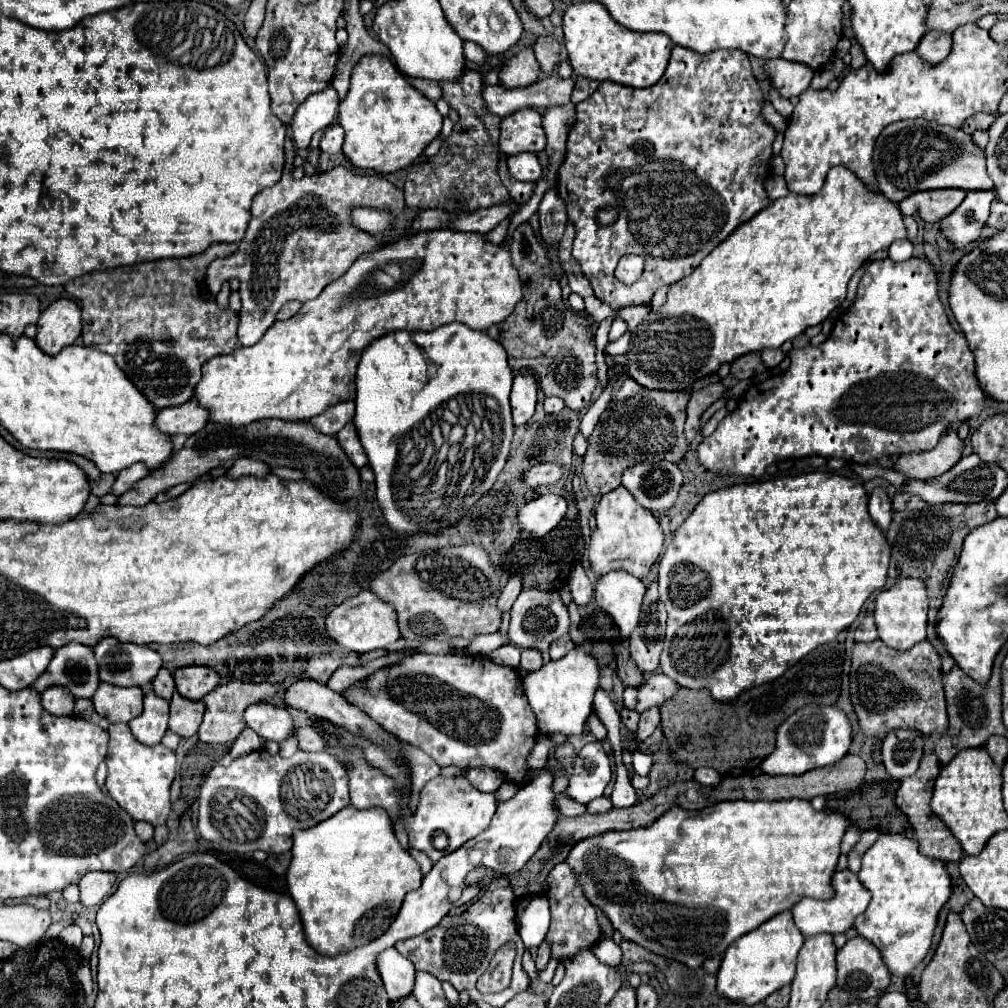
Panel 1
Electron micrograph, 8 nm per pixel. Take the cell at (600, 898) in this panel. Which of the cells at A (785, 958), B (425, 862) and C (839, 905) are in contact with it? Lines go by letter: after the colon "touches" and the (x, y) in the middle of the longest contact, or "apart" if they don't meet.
A: touches (754, 928)
B: apart
C: touches (816, 898)

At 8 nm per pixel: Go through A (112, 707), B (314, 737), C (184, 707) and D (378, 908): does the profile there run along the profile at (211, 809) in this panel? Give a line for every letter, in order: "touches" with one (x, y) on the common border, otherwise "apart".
A: apart
B: touches (311, 752)
C: apart
D: touches (315, 825)

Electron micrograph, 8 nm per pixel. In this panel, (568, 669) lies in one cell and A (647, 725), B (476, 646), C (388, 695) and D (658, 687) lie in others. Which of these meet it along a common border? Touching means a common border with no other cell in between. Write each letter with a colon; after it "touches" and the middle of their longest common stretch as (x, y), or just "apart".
A: apart
B: apart
C: touches (529, 704)
D: apart

